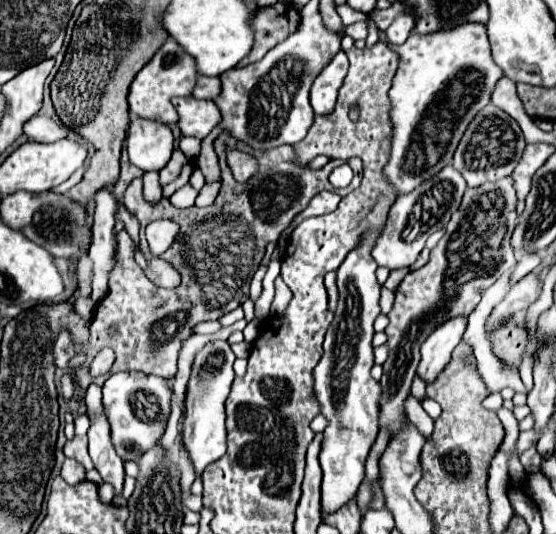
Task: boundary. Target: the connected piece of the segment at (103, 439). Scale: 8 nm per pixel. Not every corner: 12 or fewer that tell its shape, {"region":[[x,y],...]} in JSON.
{"region":[[104,411],[90,417],[88,451],[102,481],[120,495],[124,461]]}

